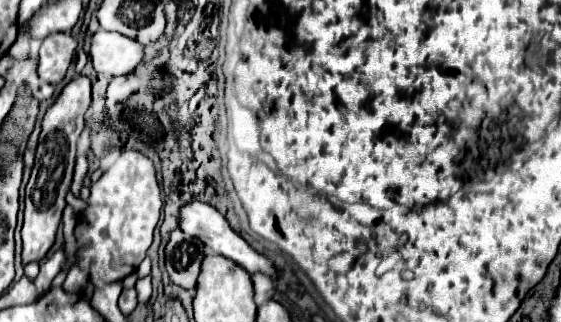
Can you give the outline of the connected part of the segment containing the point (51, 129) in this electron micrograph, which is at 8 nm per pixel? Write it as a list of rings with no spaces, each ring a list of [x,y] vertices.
[[[80,74],[62,88],[60,96],[46,110],[42,118],[42,132],[36,146],[36,160],[34,160],[32,176],[26,186],[26,210],[24,210],[24,226],[22,226],[24,264],[32,260],[40,262],[54,244],[56,230],[62,222],[62,210],[66,206],[66,194],[70,192],[70,184],[72,184],[76,144],[80,132],[84,130],[84,114],[88,106],[90,106],[90,78]]]

